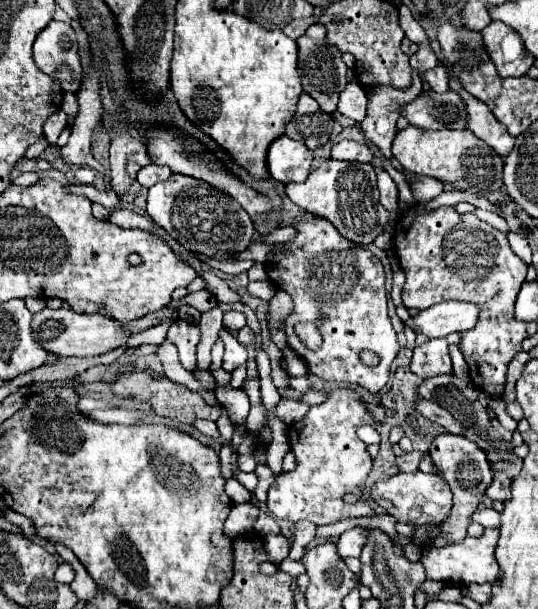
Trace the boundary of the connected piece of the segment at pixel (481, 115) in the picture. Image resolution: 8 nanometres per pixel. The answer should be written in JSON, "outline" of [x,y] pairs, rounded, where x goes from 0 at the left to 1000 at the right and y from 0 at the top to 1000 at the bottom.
{"outline":[[[838,126],[838,130],[835,130],[835,143],[846,146],[846,149],[861,159],[861,166],[864,166],[864,172],[868,172],[868,189],[872,189],[868,209],[872,209],[894,232],[901,232],[909,241],[916,241],[931,261],[939,261],[939,255],[946,255],[946,248],[954,248],[957,225],[939,215],[939,205],[931,205],[931,202],[920,195],[920,189],[909,182],[909,176],[905,176],[901,169],[879,163],[872,153],[864,153],[849,130]]]}

